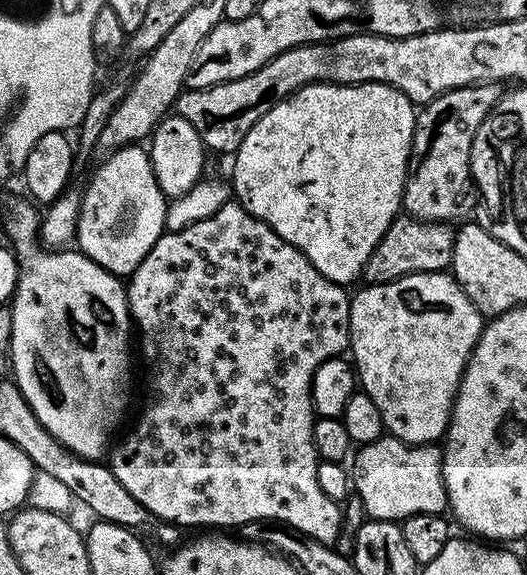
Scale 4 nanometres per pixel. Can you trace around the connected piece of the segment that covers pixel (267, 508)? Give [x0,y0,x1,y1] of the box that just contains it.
[110,200,350,546]

